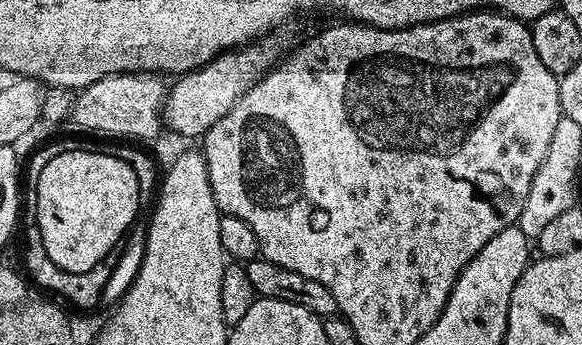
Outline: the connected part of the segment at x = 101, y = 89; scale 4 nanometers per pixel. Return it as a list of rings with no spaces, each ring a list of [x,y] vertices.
[[[156,73],[107,75],[83,88],[73,98],[70,119],[84,131],[97,131],[100,135],[124,139],[120,141],[152,139],[162,131],[165,94],[165,80]]]

